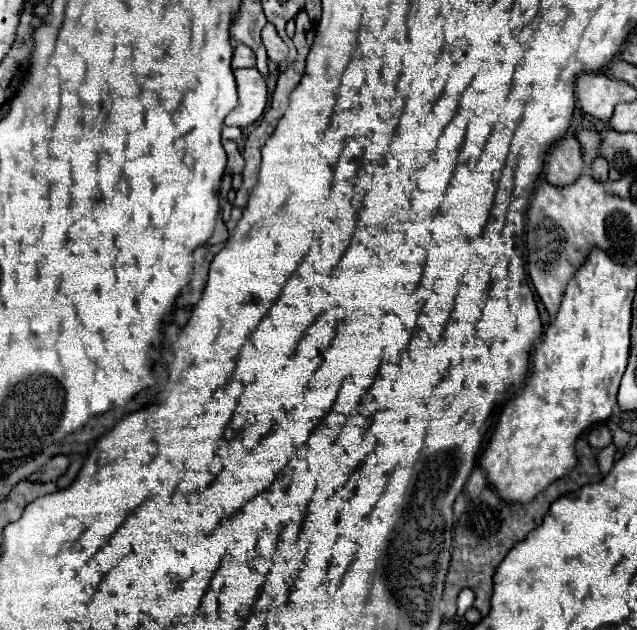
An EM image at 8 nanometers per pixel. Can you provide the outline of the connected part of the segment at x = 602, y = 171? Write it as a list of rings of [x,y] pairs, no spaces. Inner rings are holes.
[[[604,157],[594,159],[594,163],[592,163],[592,177],[596,181],[608,181],[608,161],[604,161]]]

